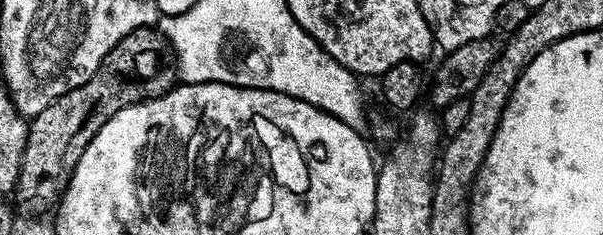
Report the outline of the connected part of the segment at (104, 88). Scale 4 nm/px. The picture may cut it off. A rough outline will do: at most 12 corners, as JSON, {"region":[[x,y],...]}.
{"region":[[129,32],[30,119],[20,211],[56,205],[121,108],[177,82],[171,43]]}

